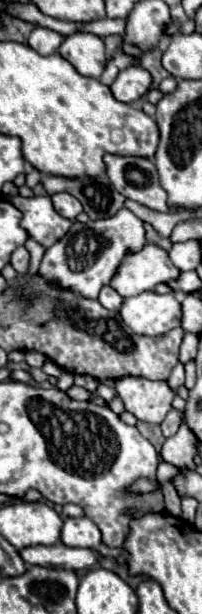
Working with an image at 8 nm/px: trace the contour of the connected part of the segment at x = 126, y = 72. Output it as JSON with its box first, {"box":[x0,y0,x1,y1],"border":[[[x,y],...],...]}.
{"box":[111,67,151,103],"border":[[[127,67],[119,71],[117,79],[111,85],[111,93],[117,101],[133,103],[145,97],[151,85],[151,75],[143,67]]]}

